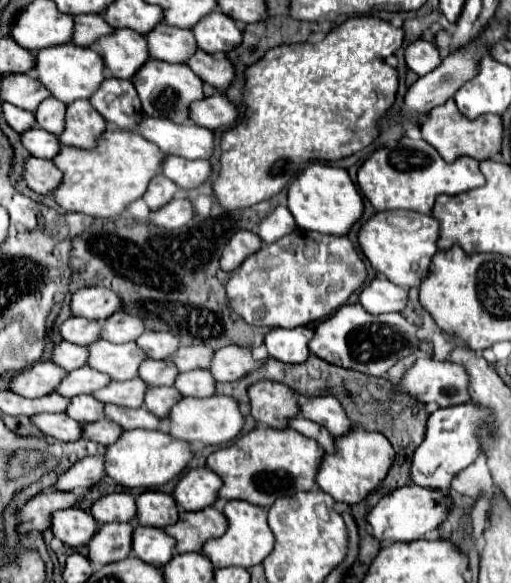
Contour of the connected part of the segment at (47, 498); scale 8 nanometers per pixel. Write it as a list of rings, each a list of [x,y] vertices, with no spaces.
[[[42,491],[32,497],[26,505],[22,505],[16,513],[18,521],[18,535],[28,533],[44,533],[50,527],[50,513],[66,507],[74,507],[82,497],[76,493],[62,493],[62,491]]]

